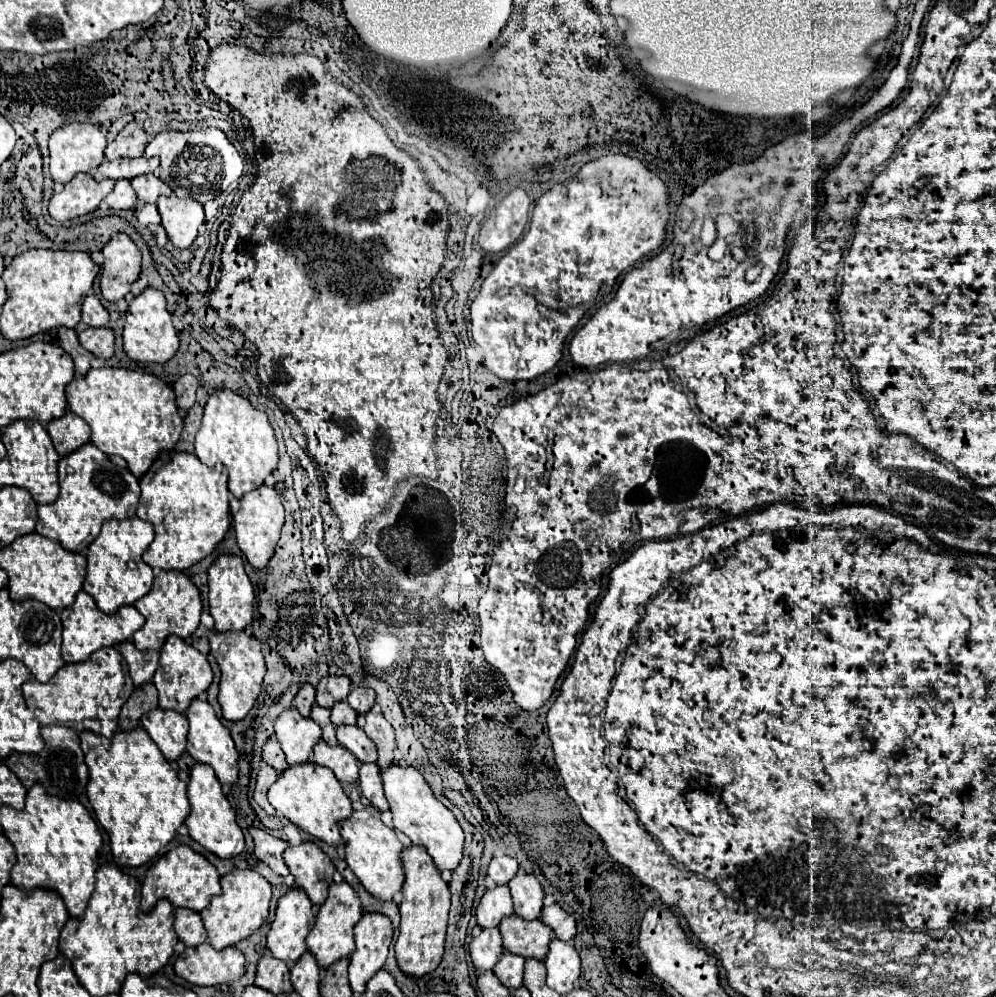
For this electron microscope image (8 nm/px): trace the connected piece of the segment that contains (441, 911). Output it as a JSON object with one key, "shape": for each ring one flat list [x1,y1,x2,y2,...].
{"shape":[[409,845,401,851,401,865,405,873,405,883,403,883,403,901,399,905,401,925,395,943,395,955,403,973,421,977,437,969,437,965,441,963,451,893,449,885,441,879,437,865,433,865,429,853,419,845]]}

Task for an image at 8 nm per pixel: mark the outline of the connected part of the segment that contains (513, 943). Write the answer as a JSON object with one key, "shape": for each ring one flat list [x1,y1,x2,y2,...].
{"shape":[[517,915,505,917,505,921,499,925,499,931,503,935,503,947,525,959,545,959,547,945,553,937,553,929,549,929,549,925,545,925,541,919,525,921]]}

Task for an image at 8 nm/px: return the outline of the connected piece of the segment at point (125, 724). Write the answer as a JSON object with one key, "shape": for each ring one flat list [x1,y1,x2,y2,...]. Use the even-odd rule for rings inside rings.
{"shape":[[149,681,149,685,141,685,141,689,135,689,129,701,121,707,121,717,119,717,119,727,123,731,131,731,137,727,139,717,151,709,157,707,157,689]]}

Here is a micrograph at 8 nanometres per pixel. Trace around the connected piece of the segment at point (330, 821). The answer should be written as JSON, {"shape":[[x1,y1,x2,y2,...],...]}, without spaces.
{"shape":[[307,761,307,765,291,765,283,773,279,773,279,779,271,785,267,797,279,815,287,817,311,837,323,839,331,845,339,845,343,841,337,821,351,815,351,801,337,777,333,777,331,769,325,769,323,765,317,765,313,761]]}

